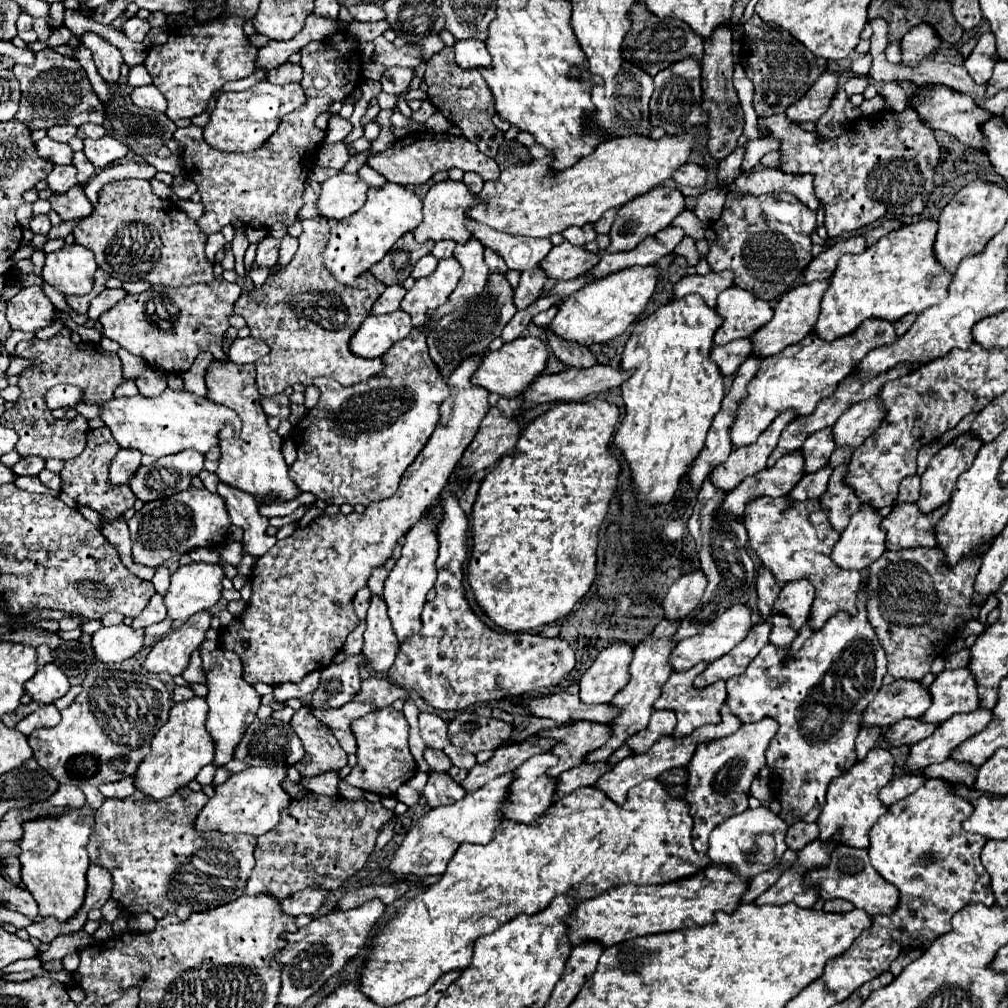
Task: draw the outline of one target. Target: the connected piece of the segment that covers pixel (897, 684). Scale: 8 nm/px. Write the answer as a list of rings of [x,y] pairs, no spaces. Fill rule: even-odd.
[[[895,679],[891,685],[883,685],[877,693],[877,697],[869,703],[869,709],[865,709],[865,717],[861,725],[879,725],[889,727],[905,717],[921,717],[931,705],[931,693],[921,681],[911,679]]]

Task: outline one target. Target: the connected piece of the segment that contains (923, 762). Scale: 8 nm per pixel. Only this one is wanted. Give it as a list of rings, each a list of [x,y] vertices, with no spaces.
[[[979,707],[973,713],[953,715],[949,721],[943,721],[943,725],[939,725],[933,735],[919,741],[917,745],[911,745],[905,767],[911,771],[921,771],[931,763],[947,761],[951,751],[961,741],[985,729],[985,725],[989,725],[991,719],[993,719],[993,711],[985,707],[983,709]]]

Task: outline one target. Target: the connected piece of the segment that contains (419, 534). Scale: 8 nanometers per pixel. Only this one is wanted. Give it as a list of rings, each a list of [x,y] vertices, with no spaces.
[[[435,505],[431,513],[427,513],[419,523],[415,523],[409,533],[403,539],[403,553],[397,559],[393,571],[389,573],[387,581],[385,581],[385,603],[389,607],[389,619],[393,623],[395,635],[399,639],[399,643],[417,633],[417,629],[421,629],[421,611],[425,605],[425,595],[429,593],[429,589],[433,587],[435,579],[437,579],[437,571],[435,571],[435,559],[439,553],[439,541],[437,541],[437,529],[441,525],[441,505]]]

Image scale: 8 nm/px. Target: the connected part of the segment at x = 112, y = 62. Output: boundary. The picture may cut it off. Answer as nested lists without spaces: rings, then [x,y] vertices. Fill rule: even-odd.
[[[87,31],[81,37],[81,43],[93,53],[93,61],[97,65],[99,75],[105,81],[119,81],[119,67],[123,63],[123,57],[119,53],[117,47],[113,47],[111,43],[107,43],[105,39],[101,39],[97,33]]]

